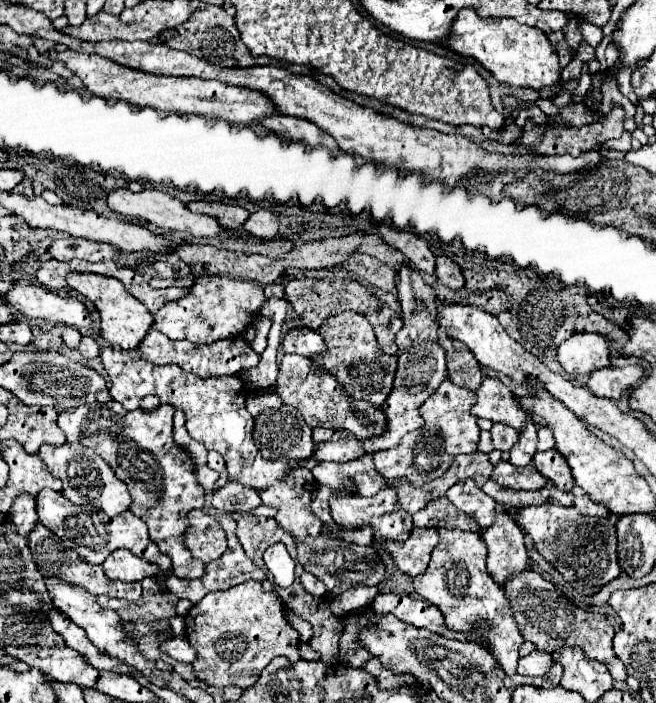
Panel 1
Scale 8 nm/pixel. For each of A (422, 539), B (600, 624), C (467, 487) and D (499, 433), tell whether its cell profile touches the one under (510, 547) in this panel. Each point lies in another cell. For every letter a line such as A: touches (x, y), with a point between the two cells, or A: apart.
A: apart
B: touches (516, 572)
C: touches (492, 521)
D: apart

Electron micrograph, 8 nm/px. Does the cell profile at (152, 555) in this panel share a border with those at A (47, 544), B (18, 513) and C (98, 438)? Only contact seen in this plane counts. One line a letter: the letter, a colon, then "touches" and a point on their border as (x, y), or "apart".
A: touches (68, 546)
B: touches (36, 510)
C: touches (151, 538)

